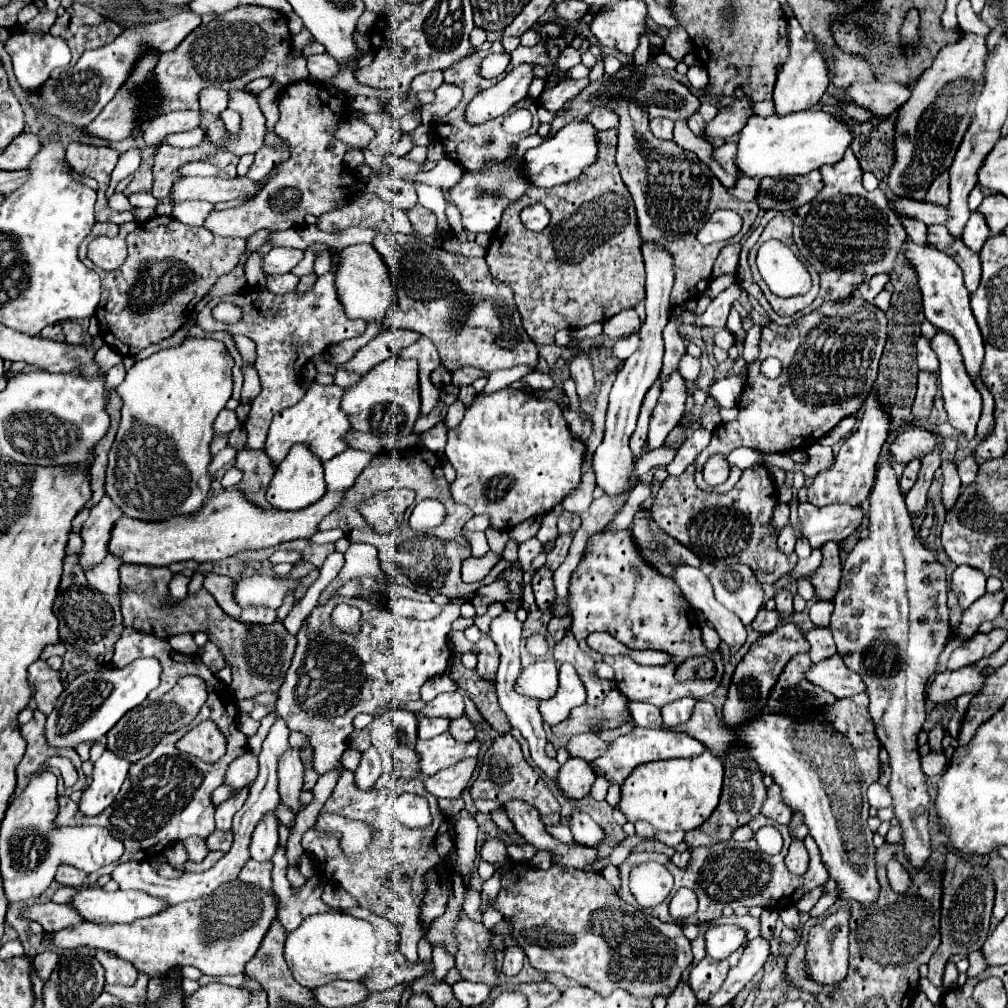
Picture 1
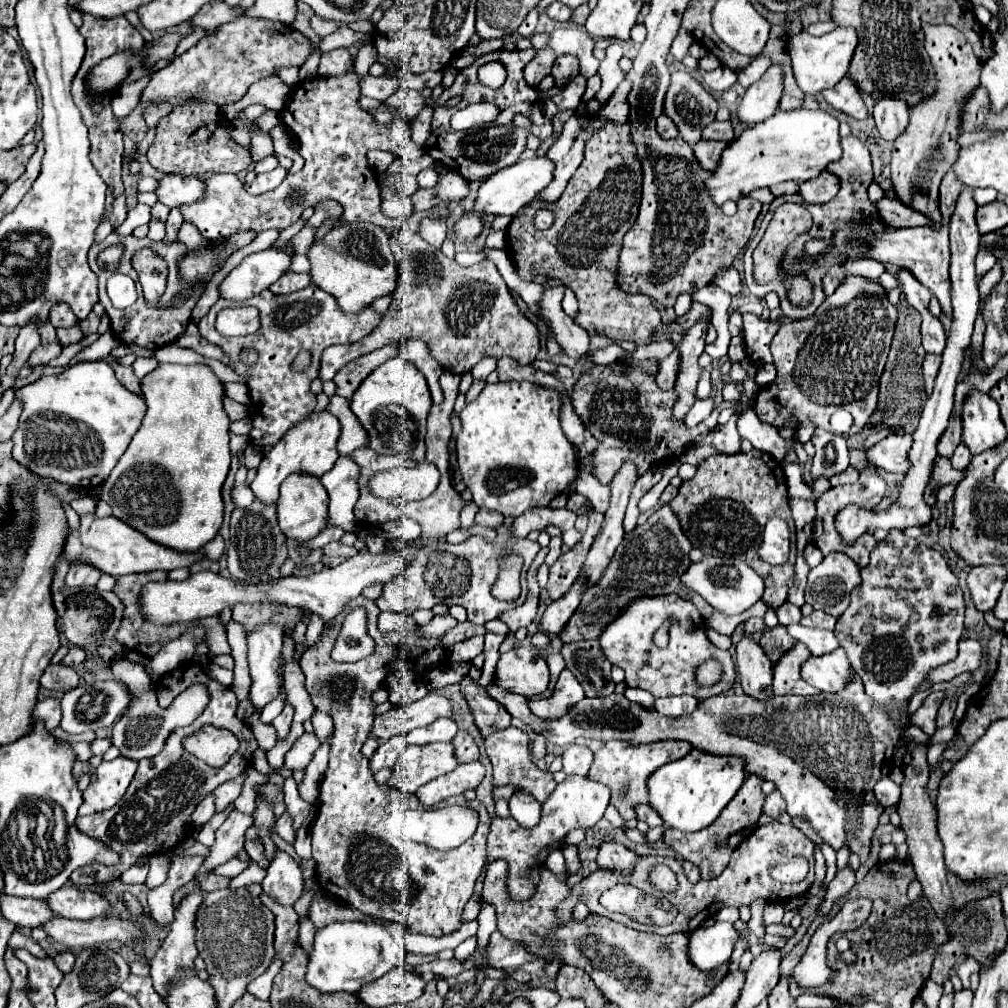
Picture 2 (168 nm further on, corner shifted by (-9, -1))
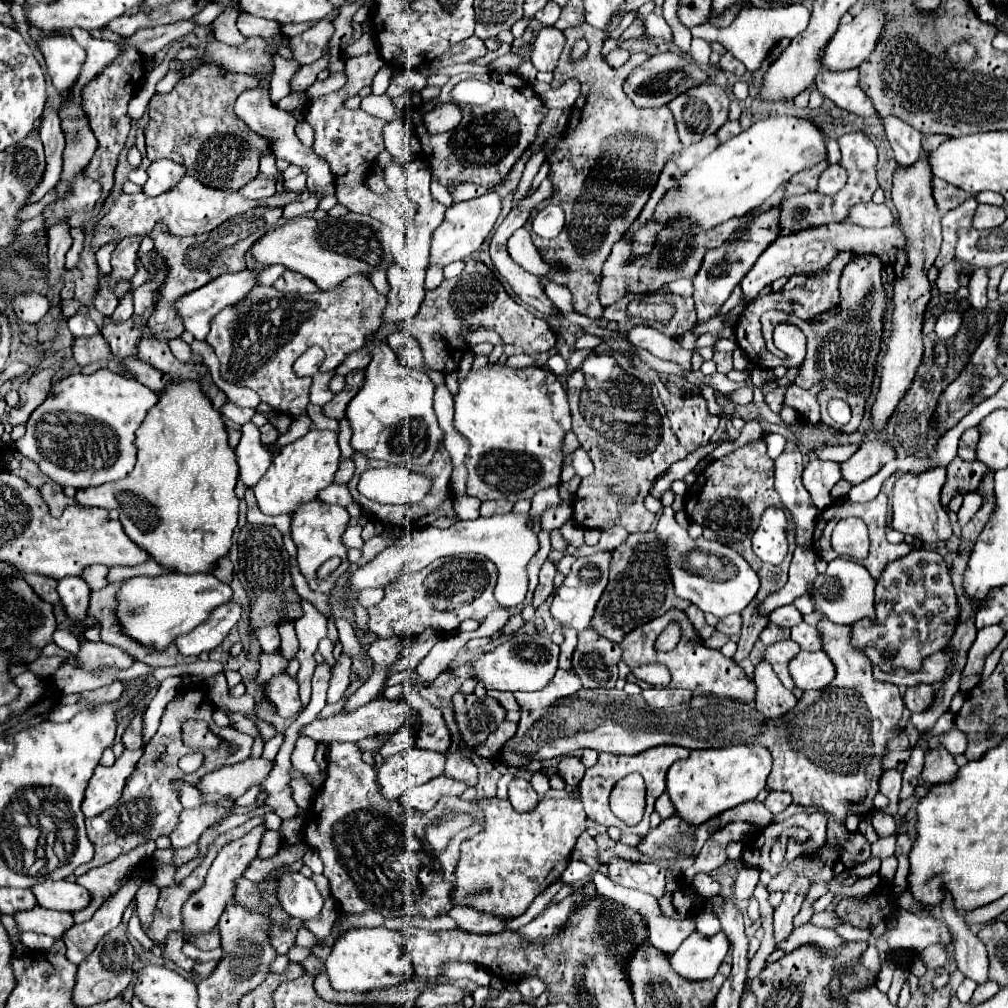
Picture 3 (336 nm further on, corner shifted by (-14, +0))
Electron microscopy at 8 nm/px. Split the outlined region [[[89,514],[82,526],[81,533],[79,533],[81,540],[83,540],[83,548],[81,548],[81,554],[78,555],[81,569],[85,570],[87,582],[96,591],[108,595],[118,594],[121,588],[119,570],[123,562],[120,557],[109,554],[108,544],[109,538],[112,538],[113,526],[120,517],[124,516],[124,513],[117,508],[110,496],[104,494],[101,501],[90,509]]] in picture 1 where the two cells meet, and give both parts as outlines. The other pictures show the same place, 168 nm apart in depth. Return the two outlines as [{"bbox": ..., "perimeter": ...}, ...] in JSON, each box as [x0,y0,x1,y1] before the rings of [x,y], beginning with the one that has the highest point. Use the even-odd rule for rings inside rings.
[{"bbox":[78,494,124,570],"perimeter":[[[104,494],[101,501],[90,509],[88,518],[81,529],[83,548],[78,555],[82,570],[91,568],[91,565],[100,564],[109,555],[109,538],[112,538],[112,529],[116,521],[124,516],[121,509],[111,497]]]},{"bbox":[85,554,122,594],"perimeter":[[[109,554],[100,564],[91,565],[91,568],[85,570],[87,582],[100,593],[118,594],[121,588],[119,570],[122,565],[120,557]]]}]

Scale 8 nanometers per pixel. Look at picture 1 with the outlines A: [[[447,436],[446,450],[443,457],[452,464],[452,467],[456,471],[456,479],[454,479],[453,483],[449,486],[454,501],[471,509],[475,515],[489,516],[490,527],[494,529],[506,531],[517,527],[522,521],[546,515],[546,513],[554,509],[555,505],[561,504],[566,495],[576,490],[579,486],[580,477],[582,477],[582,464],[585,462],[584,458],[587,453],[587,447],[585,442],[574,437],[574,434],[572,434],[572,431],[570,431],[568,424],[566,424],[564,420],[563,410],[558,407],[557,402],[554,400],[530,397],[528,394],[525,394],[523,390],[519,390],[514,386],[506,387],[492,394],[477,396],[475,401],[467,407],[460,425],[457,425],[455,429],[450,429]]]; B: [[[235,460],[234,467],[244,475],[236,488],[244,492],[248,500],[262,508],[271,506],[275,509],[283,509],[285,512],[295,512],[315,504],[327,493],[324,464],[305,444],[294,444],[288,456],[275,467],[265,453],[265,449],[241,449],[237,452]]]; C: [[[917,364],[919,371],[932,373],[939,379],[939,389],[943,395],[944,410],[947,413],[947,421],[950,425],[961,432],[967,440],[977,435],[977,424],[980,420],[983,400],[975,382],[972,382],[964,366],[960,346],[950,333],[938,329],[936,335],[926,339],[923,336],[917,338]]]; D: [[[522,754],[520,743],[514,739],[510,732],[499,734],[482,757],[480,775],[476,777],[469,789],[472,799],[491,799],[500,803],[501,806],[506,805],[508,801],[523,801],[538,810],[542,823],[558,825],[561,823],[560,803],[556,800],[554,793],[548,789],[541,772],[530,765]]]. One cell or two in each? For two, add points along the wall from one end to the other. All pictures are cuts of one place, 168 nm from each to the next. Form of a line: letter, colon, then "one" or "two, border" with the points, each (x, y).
A: one
B: two, border (274, 467), (274, 472), (265, 490), (265, 498), (269, 505)
C: two, border (930, 340), (930, 348), (938, 361), (937, 375)
D: one

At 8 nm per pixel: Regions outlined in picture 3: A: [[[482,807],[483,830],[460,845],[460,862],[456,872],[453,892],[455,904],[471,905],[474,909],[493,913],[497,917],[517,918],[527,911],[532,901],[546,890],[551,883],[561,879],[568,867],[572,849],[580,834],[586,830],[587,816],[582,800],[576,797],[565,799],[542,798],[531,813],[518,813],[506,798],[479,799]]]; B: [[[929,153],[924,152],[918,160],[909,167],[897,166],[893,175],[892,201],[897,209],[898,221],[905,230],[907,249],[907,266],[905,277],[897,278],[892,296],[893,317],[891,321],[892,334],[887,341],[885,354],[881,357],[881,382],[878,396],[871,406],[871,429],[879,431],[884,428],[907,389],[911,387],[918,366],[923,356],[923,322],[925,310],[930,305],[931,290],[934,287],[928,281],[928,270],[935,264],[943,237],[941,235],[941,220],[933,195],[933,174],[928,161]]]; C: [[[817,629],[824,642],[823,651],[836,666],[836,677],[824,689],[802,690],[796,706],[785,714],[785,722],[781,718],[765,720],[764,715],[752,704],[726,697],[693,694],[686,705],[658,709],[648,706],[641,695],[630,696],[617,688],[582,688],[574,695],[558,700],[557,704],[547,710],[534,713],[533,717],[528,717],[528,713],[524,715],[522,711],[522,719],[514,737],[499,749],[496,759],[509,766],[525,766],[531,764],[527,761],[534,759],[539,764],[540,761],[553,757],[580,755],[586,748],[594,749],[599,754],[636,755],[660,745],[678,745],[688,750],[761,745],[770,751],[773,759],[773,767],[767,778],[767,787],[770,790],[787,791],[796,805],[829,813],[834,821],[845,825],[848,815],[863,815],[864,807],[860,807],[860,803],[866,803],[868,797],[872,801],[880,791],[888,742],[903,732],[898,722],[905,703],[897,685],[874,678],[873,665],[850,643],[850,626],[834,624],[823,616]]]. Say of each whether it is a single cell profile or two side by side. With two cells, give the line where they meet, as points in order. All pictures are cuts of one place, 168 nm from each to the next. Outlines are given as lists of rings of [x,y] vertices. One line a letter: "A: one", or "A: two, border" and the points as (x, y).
A: one
B: one
C: one

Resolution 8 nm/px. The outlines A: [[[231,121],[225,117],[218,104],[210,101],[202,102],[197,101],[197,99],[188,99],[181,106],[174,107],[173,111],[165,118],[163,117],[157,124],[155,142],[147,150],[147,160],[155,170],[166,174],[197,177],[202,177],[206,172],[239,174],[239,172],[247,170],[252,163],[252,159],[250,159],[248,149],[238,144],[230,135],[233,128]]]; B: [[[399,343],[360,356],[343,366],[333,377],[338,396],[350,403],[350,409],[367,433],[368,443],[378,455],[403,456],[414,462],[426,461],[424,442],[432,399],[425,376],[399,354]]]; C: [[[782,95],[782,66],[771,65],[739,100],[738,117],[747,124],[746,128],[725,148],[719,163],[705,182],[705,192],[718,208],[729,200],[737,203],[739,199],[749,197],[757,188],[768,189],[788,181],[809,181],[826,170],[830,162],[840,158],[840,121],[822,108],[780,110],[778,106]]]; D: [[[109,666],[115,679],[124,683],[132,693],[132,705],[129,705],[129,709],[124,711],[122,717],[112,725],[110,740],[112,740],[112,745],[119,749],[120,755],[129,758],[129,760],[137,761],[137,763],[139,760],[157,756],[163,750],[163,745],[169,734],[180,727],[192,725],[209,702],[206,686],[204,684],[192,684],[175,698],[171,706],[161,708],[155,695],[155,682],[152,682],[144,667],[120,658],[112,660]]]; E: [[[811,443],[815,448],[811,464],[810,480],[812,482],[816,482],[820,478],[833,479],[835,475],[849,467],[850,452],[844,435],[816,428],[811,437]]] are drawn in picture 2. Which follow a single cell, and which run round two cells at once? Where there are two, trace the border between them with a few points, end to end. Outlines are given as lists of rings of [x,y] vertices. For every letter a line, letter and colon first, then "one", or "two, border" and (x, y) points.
A: one
B: two, border (397, 356), (394, 355), (381, 363), (356, 388), (350, 402)
C: two, border (777, 108), (765, 119), (747, 124)
D: one
E: one

